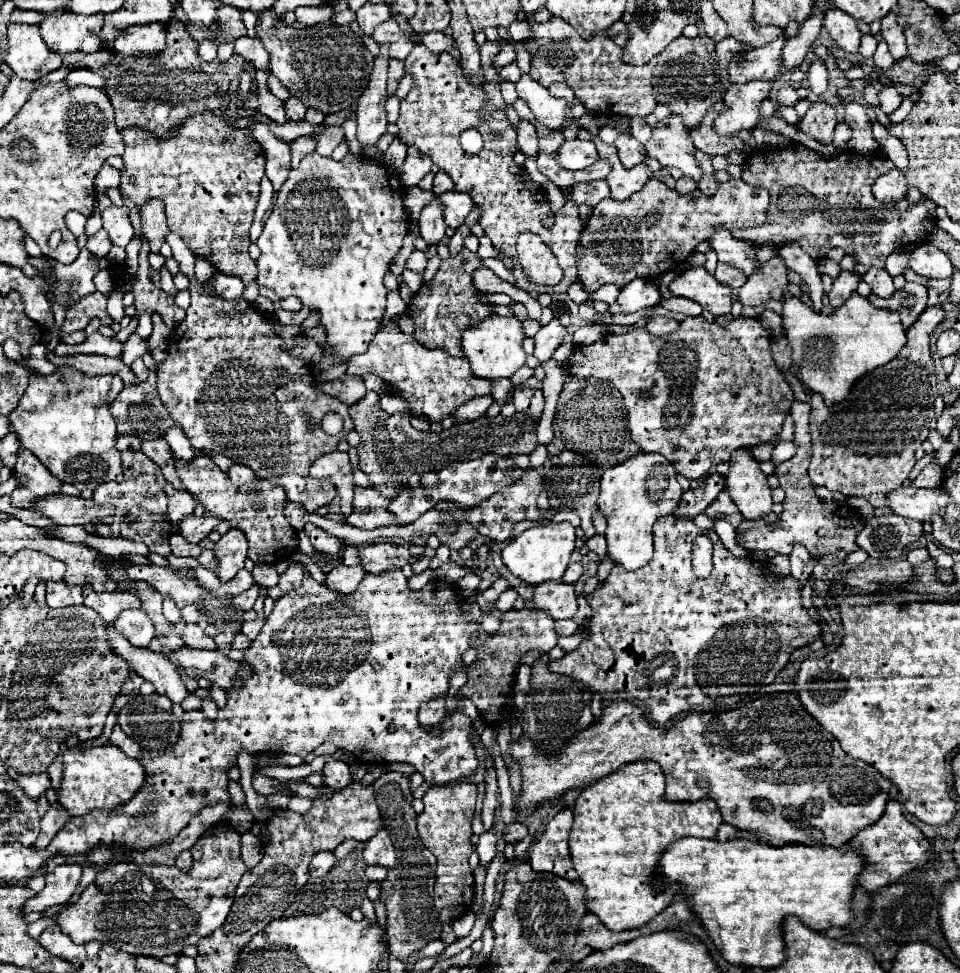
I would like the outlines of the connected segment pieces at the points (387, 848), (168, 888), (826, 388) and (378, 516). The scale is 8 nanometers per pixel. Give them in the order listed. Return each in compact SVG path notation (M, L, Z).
M385 829L377 831L377 835L365 843L363 857L367 865L381 865L385 869L395 867L395 849Z
M225 825L217 827L211 833L205 833L191 847L193 853L193 869L189 873L163 865L135 865L129 861L121 861L119 865L107 867L97 873L95 881L79 895L75 903L67 903L65 909L57 913L57 925L65 935L73 939L73 943L87 943L97 939L99 943L113 943L113 947L121 947L121 951L145 957L165 957L169 953L181 953L185 945L197 945L197 941L205 935L211 935L219 929L233 905L235 887L241 875L247 871L245 863L239 857L241 835Z
M853 293L831 315L819 315L797 297L783 301L783 329L791 345L791 359L799 379L825 399L825 403L837 403L849 395L849 387L871 369L887 365L905 347L907 335L901 319L893 311L877 309L869 299Z
M353 509L345 521L351 527L359 527L359 529L375 529L383 525L393 525L393 517L387 509L367 509L367 511Z

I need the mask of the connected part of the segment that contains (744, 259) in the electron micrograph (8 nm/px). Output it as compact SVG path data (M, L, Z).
M715 231L709 237L709 245L717 253L719 261L745 271L745 275L751 275L755 269L759 269L757 247L749 241L733 239L729 231Z

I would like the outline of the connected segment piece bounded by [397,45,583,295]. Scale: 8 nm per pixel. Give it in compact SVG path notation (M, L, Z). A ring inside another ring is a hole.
M415 45L413 51L409 53L409 59L405 59L405 73L413 77L413 87L411 87L409 95L401 101L401 115L397 119L399 139L405 145L415 145L419 151L423 151L441 171L445 171L453 179L455 191L467 193L473 199L473 203L477 207L481 207L481 217L477 219L477 223L483 227L483 231L491 239L493 247L499 249L503 255L515 259L517 257L517 253L515 253L515 239L519 237L519 233L535 231L547 243L547 247L551 247L551 251L559 259L561 269L565 273L563 281L559 285L555 285L555 287L545 287L545 293L549 293L549 295L551 293L567 293L567 289L577 281L577 260L575 254L579 235L581 235L581 227L583 227L579 211L577 211L575 203L569 197L571 189L563 191L565 193L565 205L555 213L555 225L551 229L545 229L541 225L541 217L551 211L549 199L547 199L543 187L539 183L531 181L529 173L513 161L513 155L519 151L519 145L517 143L517 133L511 127L511 123L507 121L507 115L503 111L495 111L495 113L491 113L487 117L481 115L481 107L485 105L485 95L487 95L485 89L471 85L463 77L459 61L453 59L449 53L433 55L423 45ZM467 129L477 129L483 135L485 143L483 143L483 149L477 155L471 155L471 153L463 151L461 145L459 145L459 135L463 131L467 131Z

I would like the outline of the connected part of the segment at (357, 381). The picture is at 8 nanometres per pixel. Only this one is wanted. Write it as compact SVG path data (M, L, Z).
M343 375L335 381L323 383L323 391L335 399L339 399L345 405L353 405L359 399L363 399L363 395L367 393L363 379L361 377L353 377L353 375Z

